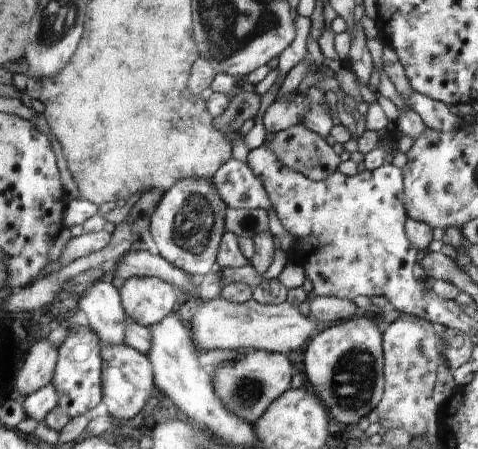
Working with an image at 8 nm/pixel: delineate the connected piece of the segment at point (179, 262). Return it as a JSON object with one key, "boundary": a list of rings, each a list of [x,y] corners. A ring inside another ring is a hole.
{"boundary":[[[192,176],[181,179],[163,195],[152,216],[149,231],[160,255],[190,275],[208,276],[218,265],[222,240],[226,231],[228,204],[213,179]]]}

